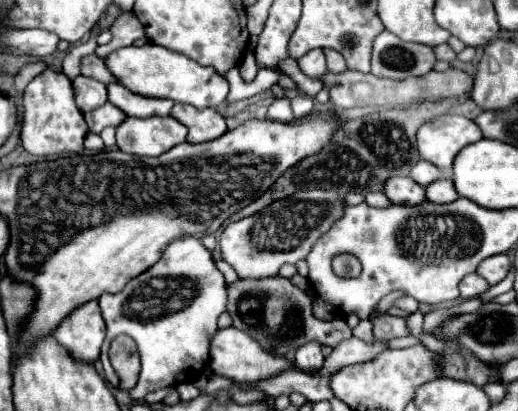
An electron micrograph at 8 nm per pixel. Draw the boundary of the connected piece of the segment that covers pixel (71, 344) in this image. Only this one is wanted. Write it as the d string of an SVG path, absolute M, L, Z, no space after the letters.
M98 299L76 307L54 327L52 333L74 357L96 361L106 337L106 325L98 307Z

